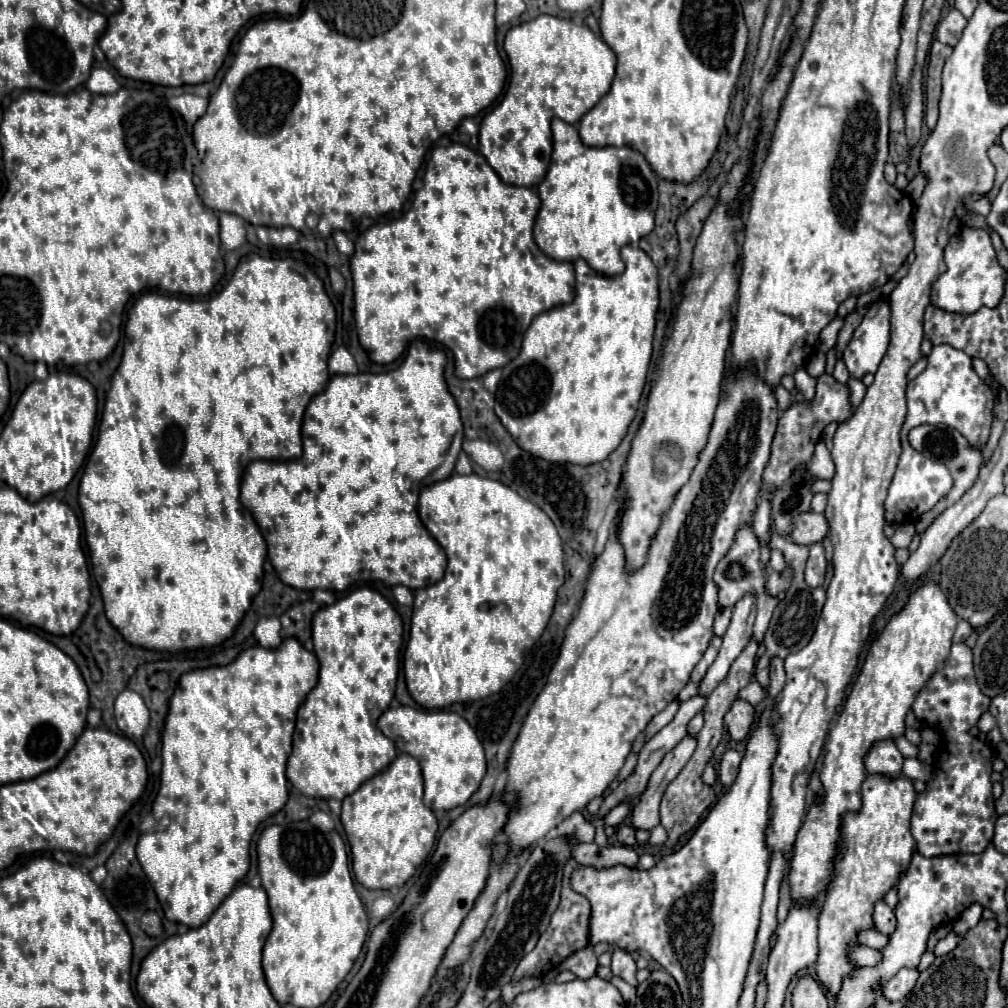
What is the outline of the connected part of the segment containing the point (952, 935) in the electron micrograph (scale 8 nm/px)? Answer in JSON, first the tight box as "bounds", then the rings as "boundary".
{"bounds":[934,931,962,957],"boundary":[[[950,931],[944,939],[940,939],[940,941],[938,941],[938,945],[936,945],[934,953],[936,953],[938,957],[942,957],[942,955],[950,953],[950,951],[960,943],[960,941],[962,941],[962,937],[960,937],[956,931]]]}

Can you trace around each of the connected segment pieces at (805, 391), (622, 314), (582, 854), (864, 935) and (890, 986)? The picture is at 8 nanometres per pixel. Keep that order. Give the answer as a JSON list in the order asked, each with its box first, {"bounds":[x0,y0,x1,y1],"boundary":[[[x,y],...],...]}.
[{"bounds":[794,369,816,403],"boundary":[[[804,369],[796,371],[794,379],[796,379],[796,389],[804,395],[804,403],[810,403],[816,395],[816,379],[810,377]]]},{"bounds":[496,245,658,463],"boundary":[[[632,245],[622,249],[622,261],[626,271],[616,277],[606,277],[592,271],[584,259],[578,259],[574,263],[574,301],[540,313],[524,335],[520,355],[502,367],[502,381],[496,391],[496,415],[516,445],[534,457],[550,463],[600,463],[620,445],[636,415],[652,355],[658,311],[658,271],[648,255]]]},{"bounds":[572,843,638,867],"boundary":[[[578,843],[576,847],[572,847],[572,859],[576,859],[580,865],[592,867],[612,867],[616,863],[634,867],[638,863],[638,853],[632,847],[624,845],[600,847],[596,843]]]},{"bounds":[858,931,888,949],"boundary":[[[862,931],[862,933],[858,935],[858,939],[860,939],[864,945],[874,947],[874,949],[884,949],[884,947],[888,945],[888,937],[882,935],[882,933],[878,933],[878,931]]]},{"bounds":[884,969,918,1001],"boundary":[[[900,969],[884,987],[884,995],[892,1001],[900,1001],[904,995],[908,995],[912,991],[912,987],[916,985],[918,981],[918,969]]]}]

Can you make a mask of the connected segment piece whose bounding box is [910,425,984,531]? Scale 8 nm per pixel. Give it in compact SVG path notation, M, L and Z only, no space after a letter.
M920 425L920 427L912 429L912 431L910 431L910 443L912 443L912 447L914 447L916 451L920 451L924 457L930 457L930 459L934 459L934 461L944 463L944 465L950 469L952 479L954 479L952 491L950 491L948 495L944 495L944 497L938 501L938 505L936 505L932 511L924 513L924 515L920 517L920 521L916 523L916 529L918 529L918 531L924 531L924 529L930 525L930 521L932 521L944 507L956 503L956 501L962 497L962 493L974 483L974 479L976 479L976 475L978 475L978 469L980 469L980 465L982 465L982 453L984 453L984 451L978 449L978 447L972 447L972 445L966 441L966 437L962 437L962 435L960 435L958 431L954 431L954 429L932 427L932 425Z

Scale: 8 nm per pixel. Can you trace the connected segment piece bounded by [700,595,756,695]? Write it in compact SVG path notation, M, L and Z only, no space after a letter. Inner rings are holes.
M746 595L734 607L732 621L728 625L726 635L722 637L722 647L720 647L718 659L712 663L712 667L708 669L708 673L702 679L700 695L712 693L712 689L726 677L726 673L728 673L730 665L734 663L734 659L750 643L754 617L756 617L756 599L754 599L754 595Z

